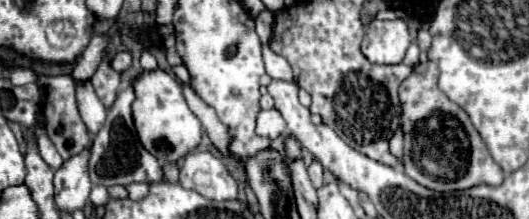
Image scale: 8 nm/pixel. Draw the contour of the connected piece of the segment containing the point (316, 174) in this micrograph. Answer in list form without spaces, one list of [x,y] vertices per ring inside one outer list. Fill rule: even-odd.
[[[313,161],[311,163],[311,167],[309,167],[309,177],[311,177],[311,183],[313,183],[313,187],[321,187],[323,183],[325,183],[325,179],[323,179],[323,167],[321,167],[321,163],[317,163],[317,161]]]

